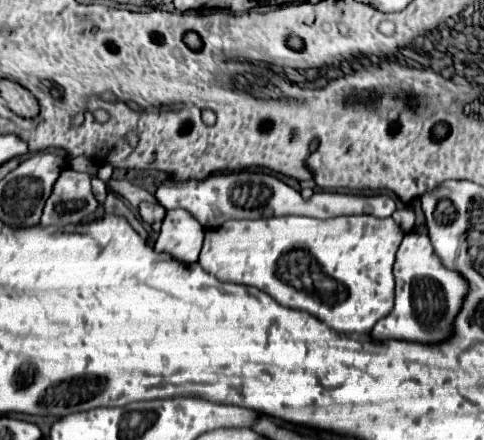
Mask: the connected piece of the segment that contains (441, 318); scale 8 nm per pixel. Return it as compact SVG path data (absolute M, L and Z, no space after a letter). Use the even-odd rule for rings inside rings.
M407 232L393 264L395 276L395 306L391 316L381 318L371 334L375 340L419 340L419 342L439 342L451 334L451 322L461 308L467 292L467 282L457 274L447 270L435 256L427 234Z

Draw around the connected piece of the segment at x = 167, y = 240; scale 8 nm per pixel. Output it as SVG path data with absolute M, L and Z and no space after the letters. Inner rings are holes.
M183 208L167 210L155 250L167 252L185 264L191 264L199 258L203 236L205 230L191 212L185 212Z

